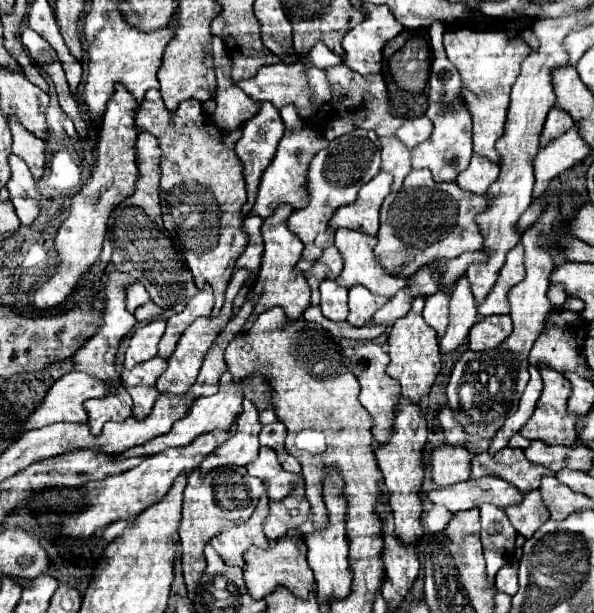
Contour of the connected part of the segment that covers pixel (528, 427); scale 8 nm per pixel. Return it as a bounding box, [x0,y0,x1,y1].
[520,369,578,445]

